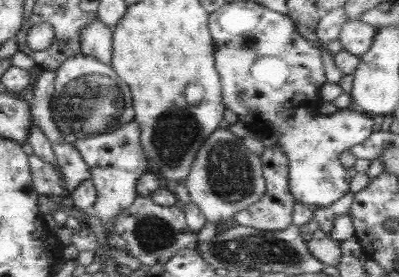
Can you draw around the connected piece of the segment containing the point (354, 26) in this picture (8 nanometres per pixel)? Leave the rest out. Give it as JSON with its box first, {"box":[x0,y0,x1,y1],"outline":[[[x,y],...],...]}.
{"box":[338,20,377,57],"outline":[[[355,20],[343,24],[338,38],[343,50],[360,57],[371,49],[375,35],[377,28],[361,20]]]}

